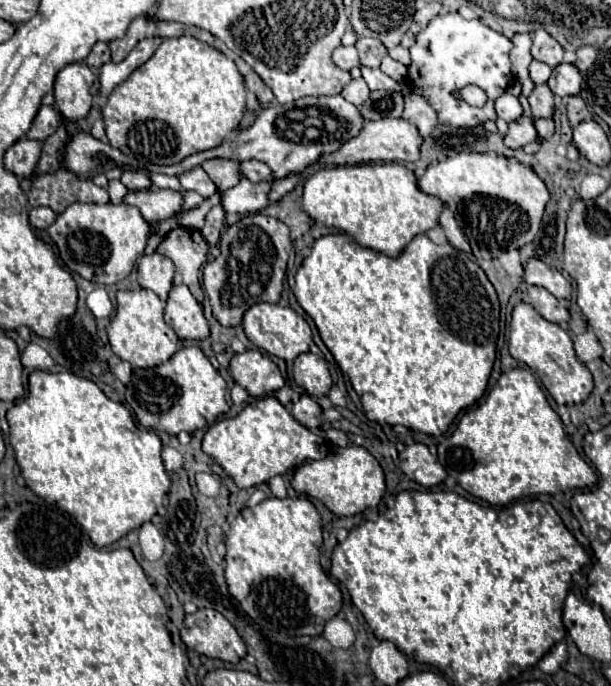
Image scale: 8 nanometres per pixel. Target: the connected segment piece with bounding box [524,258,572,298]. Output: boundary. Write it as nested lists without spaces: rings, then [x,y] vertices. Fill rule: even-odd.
[[[530,258],[524,268],[524,282],[542,286],[548,292],[552,292],[556,298],[570,298],[572,294],[572,284],[556,270],[544,264],[538,258]]]

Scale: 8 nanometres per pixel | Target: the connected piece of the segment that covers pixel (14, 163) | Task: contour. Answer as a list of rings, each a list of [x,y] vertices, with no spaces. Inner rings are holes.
[[[20,138],[14,146],[10,146],[6,150],[4,156],[4,168],[12,174],[16,174],[18,178],[28,178],[34,172],[34,166],[40,158],[40,150],[42,150],[42,140],[28,140],[28,138]]]

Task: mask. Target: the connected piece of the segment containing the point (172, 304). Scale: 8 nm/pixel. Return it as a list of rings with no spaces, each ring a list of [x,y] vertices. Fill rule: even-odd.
[[[174,286],[170,290],[164,320],[180,340],[204,340],[210,336],[202,306],[186,286]]]

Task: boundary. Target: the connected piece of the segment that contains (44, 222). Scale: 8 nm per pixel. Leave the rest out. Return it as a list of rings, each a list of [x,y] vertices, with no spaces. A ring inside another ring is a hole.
[[[40,206],[40,208],[30,210],[30,224],[34,228],[48,228],[54,220],[56,220],[56,212],[48,206]]]

